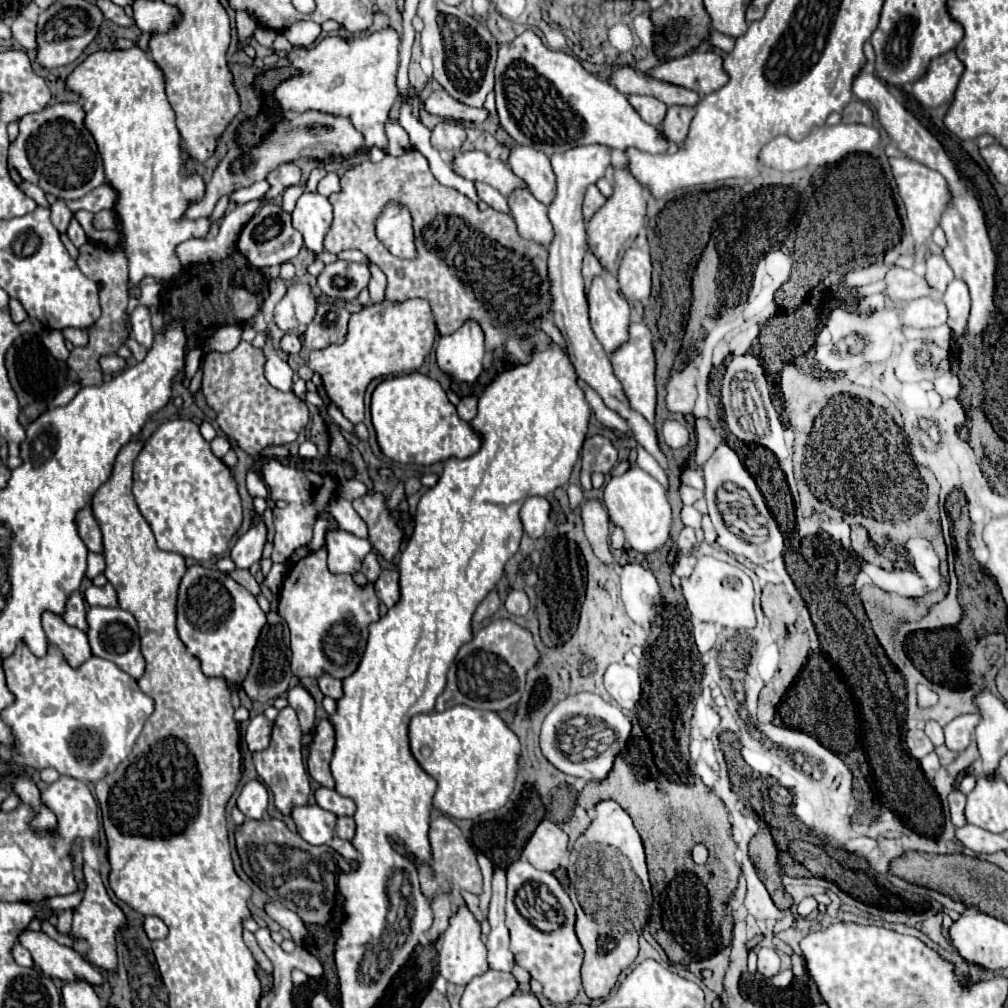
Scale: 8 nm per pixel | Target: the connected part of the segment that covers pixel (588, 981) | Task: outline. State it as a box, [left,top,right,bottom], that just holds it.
[567,801,653,999]

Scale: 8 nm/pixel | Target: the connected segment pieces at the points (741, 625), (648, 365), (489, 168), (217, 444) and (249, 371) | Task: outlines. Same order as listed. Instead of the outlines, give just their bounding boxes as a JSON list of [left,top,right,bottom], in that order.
[[681,557,755,629],[611,323,657,421],[453,151,527,197],[211,437,231,457],[201,341,309,455]]

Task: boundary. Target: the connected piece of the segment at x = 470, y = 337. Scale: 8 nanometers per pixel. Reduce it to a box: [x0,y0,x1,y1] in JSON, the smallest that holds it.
[437,321,485,383]

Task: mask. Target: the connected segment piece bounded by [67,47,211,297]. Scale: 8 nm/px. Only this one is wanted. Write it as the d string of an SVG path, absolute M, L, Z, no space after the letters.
M139 47L125 51L97 51L89 55L69 77L67 87L81 95L85 107L85 125L97 141L107 183L117 191L115 213L119 217L119 233L123 239L123 253L129 263L129 295L139 297L141 281L153 277L157 283L167 283L173 279L181 261L175 253L175 247L187 239L205 237L211 229L211 217L197 221L183 219L187 207L199 203L205 195L205 181L201 175L187 175L181 135L175 127L175 113L165 95L165 79L161 69L151 61L151 57Z

